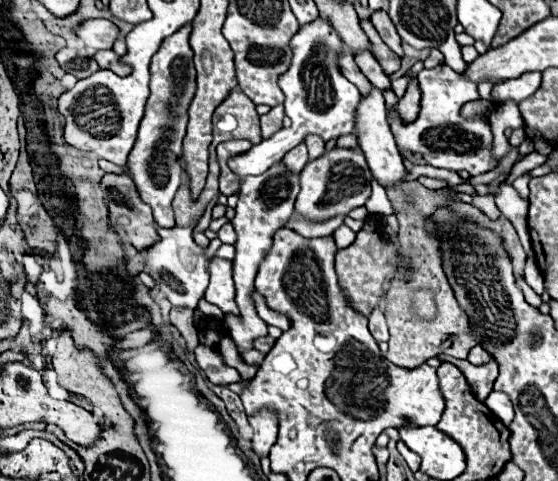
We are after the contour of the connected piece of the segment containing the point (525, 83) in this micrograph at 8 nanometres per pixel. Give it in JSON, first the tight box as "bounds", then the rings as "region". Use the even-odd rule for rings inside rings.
{"bounds":[491,72,541,104],"region":[[[525,72],[519,78],[511,78],[511,80],[501,80],[497,84],[493,84],[491,90],[491,98],[495,104],[503,104],[503,102],[521,102],[525,98],[529,98],[541,84],[541,72]]]}

